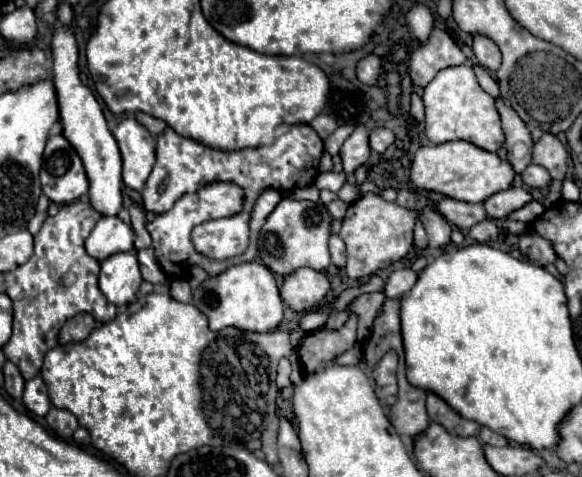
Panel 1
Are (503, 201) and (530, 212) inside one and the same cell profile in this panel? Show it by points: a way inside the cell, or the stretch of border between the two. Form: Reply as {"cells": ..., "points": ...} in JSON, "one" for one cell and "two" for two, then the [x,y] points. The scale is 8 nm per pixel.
{"cells":"two","points":[[507,218],[510,212],[514,212],[514,210],[518,210],[518,208],[533,202],[535,197]]}

